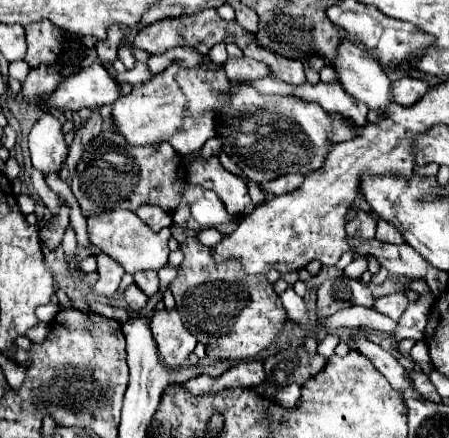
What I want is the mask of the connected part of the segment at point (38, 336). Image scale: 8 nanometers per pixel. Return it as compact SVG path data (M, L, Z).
M37 323L37 327L27 333L27 337L29 337L31 341L35 341L35 343L41 343L47 335L49 335L49 325L47 325L47 323Z

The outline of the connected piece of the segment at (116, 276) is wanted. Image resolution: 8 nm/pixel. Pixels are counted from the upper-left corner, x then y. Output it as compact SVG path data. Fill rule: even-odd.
M105 253L97 255L97 263L99 263L99 269L97 269L99 281L93 285L93 291L97 295L105 295L105 297L111 299L115 295L125 271L123 271L123 267L117 261L107 257Z

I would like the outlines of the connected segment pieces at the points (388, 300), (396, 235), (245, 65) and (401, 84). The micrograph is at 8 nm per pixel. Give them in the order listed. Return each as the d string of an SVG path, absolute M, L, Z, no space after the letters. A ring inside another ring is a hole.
M391 293L391 295L385 295L381 299L375 301L375 309L383 315L389 315L391 319L399 321L403 311L407 309L407 297L403 293Z
M383 219L377 223L377 239L387 241L387 243L405 243L403 235L391 223L387 223Z
M241 57L241 59L227 59L225 61L225 73L231 81L261 79L261 77L269 77L269 67L261 61Z
M401 77L393 81L393 101L403 107L417 103L427 91L429 91L429 85L413 77Z

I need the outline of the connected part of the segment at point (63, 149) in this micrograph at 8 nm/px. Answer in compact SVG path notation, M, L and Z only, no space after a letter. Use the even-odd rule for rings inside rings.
M49 111L41 115L29 133L29 153L33 167L41 171L43 177L61 171L67 157L67 145L61 133L61 123Z

